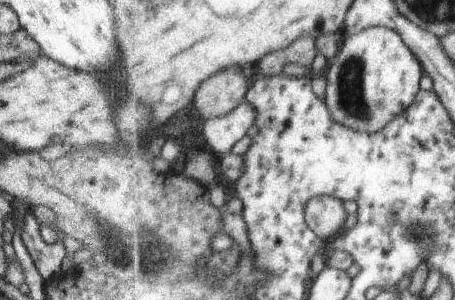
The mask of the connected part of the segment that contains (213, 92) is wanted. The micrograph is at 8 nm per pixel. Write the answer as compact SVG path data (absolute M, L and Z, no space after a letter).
M240 65L214 74L198 89L194 105L206 119L224 116L246 102L248 77L240 71Z

